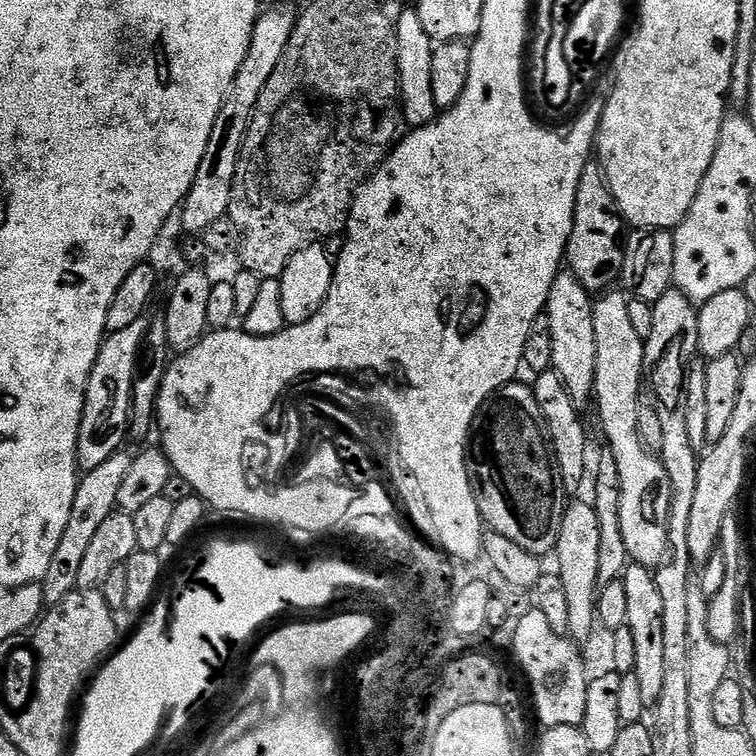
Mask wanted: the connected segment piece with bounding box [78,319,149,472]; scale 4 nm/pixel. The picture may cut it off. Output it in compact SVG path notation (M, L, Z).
M147 319L133 322L121 332L108 332L104 337L104 345L100 348L98 362L90 372L90 382L86 386L86 402L82 426L78 432L78 462L84 472L94 470L94 466L102 466L106 458L125 447L124 439L130 436L130 421L132 418L132 387L135 386L136 367L140 365L140 353L144 351L144 339L148 333L149 321Z

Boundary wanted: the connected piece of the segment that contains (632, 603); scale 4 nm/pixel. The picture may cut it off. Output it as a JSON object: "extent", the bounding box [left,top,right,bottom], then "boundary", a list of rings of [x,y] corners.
{"extent":[622,562,666,706],"boundary":[[[632,562],[625,568],[622,579],[626,586],[626,627],[634,638],[634,672],[640,683],[642,702],[646,706],[655,706],[658,694],[662,694],[662,681],[666,670],[662,635],[662,597],[658,594],[653,569],[643,568]]]}

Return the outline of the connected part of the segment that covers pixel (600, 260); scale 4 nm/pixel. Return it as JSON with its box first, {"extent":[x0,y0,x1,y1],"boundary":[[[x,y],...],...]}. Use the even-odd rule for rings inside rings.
{"extent":[566,162,626,294],"boundary":[[[590,162],[578,178],[578,194],[574,206],[574,226],[570,230],[566,268],[590,294],[603,294],[624,274],[624,245],[626,221],[614,202],[614,194],[608,188],[604,169],[599,163]]]}

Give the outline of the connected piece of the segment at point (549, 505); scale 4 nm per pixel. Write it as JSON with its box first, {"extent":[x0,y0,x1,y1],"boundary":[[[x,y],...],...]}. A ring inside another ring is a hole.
{"extent":[468,382,566,558],"boundary":[[[513,382],[495,392],[478,410],[468,438],[468,477],[472,479],[472,492],[476,495],[480,519],[491,531],[510,538],[510,542],[530,550],[530,554],[541,558],[555,553],[558,530],[562,526],[566,507],[564,480],[552,453],[552,442],[548,438],[548,423],[538,410],[531,387],[527,383]]]}

